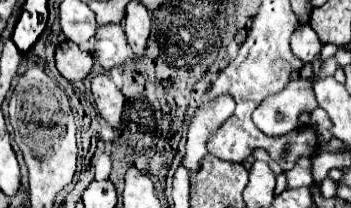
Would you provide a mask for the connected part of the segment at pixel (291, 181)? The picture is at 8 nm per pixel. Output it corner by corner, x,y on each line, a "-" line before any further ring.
301,158
297,166
291,172
285,172
287,176
287,188
299,188
299,186
311,186
313,176
311,176
311,160

